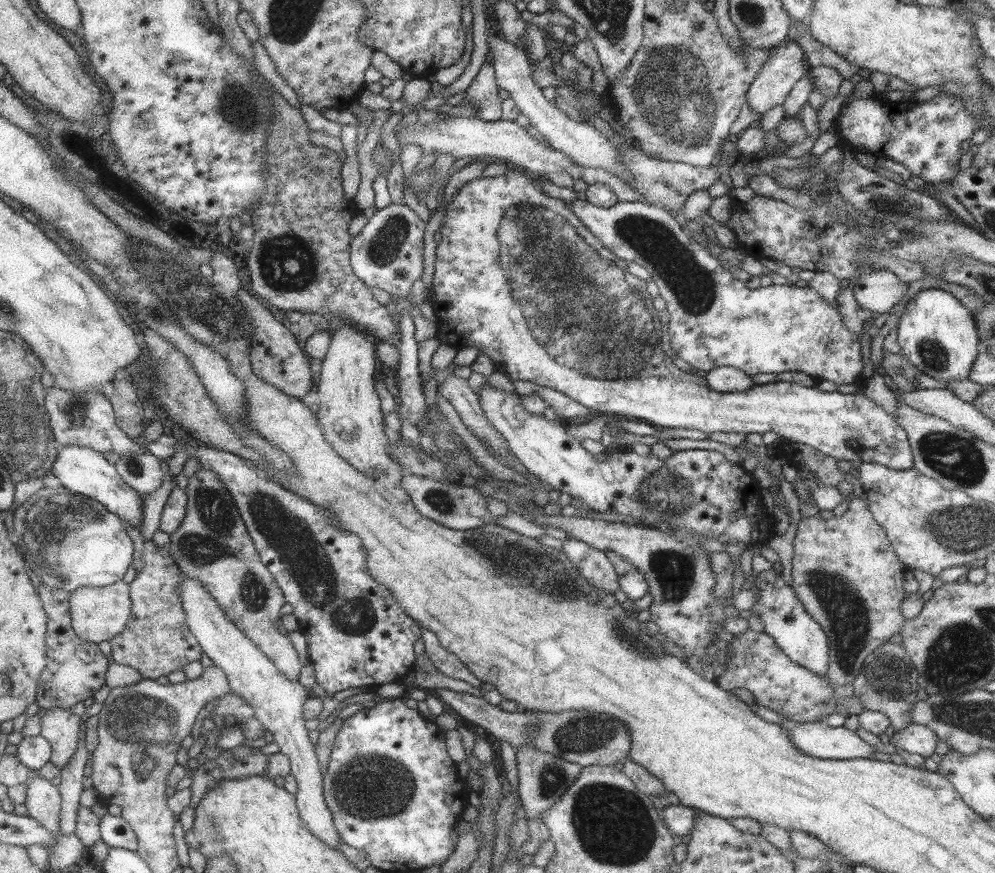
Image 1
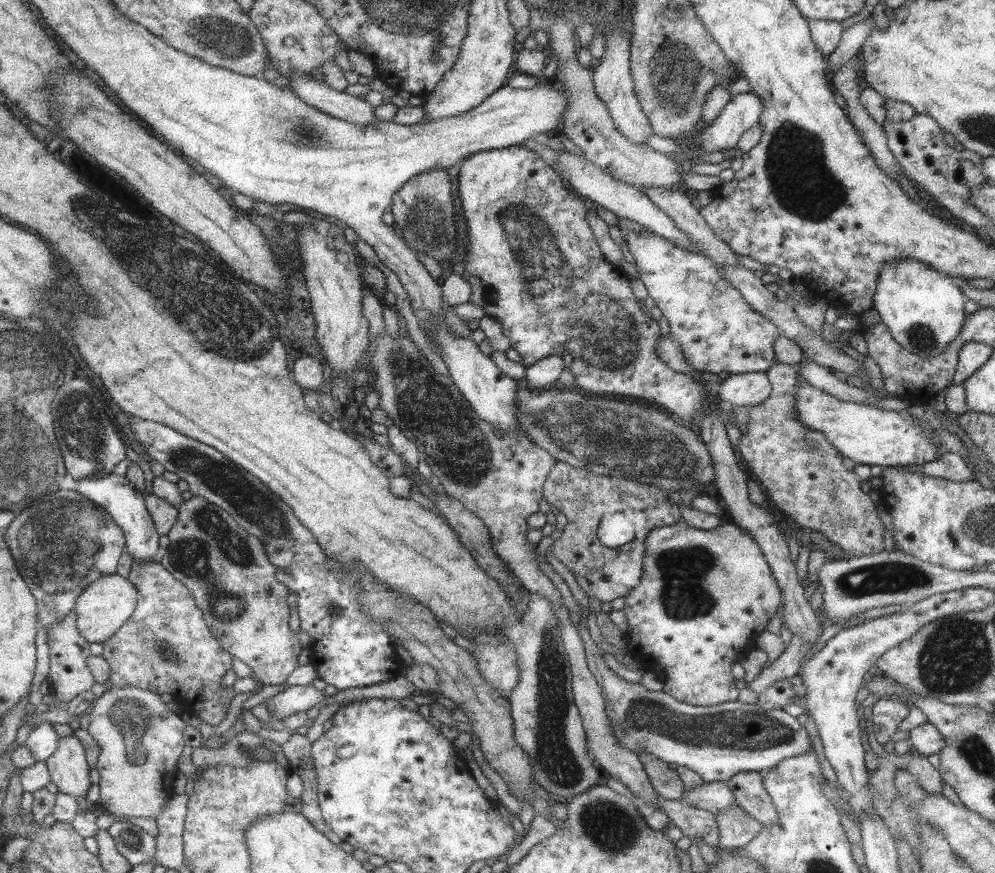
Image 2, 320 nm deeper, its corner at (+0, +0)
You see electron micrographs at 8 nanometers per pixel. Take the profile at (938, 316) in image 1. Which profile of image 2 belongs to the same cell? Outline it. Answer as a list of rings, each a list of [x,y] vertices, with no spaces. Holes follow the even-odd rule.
[[[909,257],[888,260],[877,276],[876,291],[873,291],[872,294],[872,308],[879,314],[879,318],[885,324],[891,338],[899,346],[921,358],[939,354],[960,334],[961,325],[966,317],[963,314],[963,304],[966,301],[967,296],[961,292],[956,280],[947,274],[935,272],[935,270],[927,268],[927,265]]]

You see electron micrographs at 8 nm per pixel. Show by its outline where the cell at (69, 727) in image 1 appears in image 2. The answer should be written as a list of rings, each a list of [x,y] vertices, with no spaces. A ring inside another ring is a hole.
[[[74,734],[60,740],[60,748],[46,764],[60,792],[79,798],[87,796],[92,768],[84,744]]]

